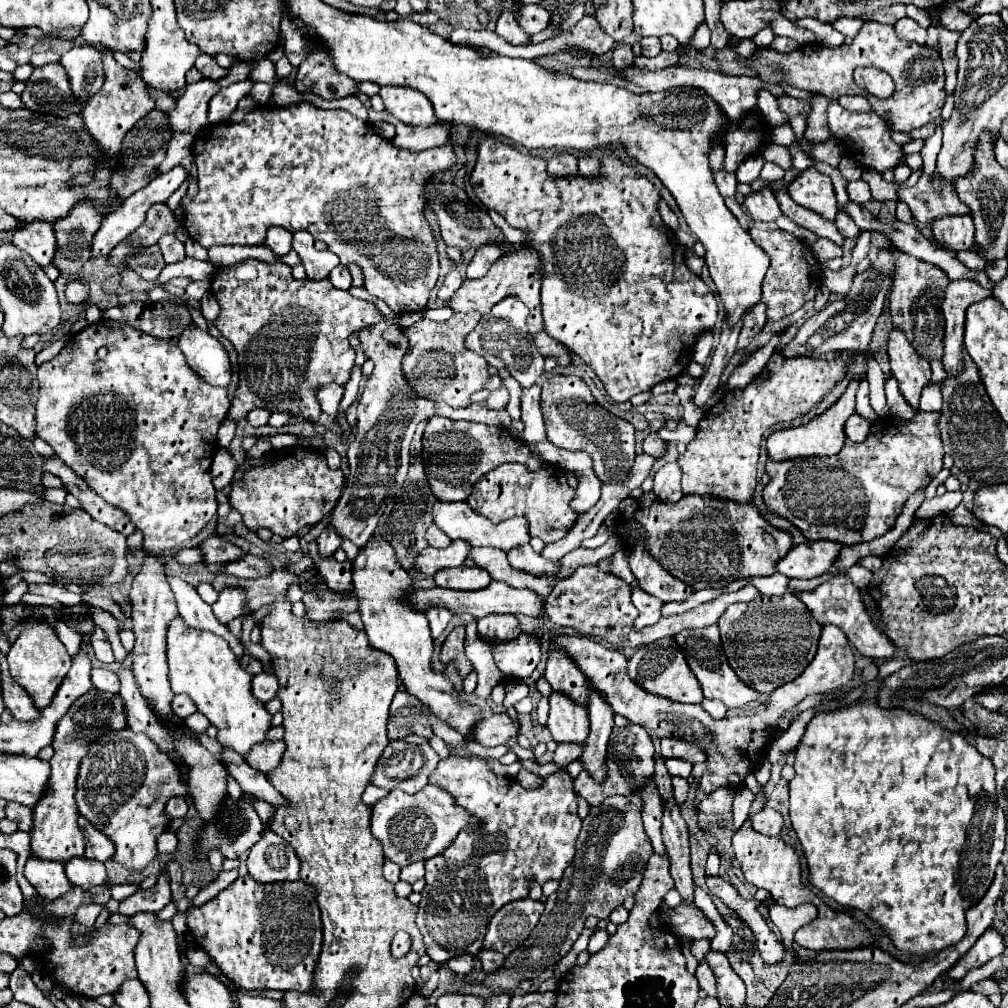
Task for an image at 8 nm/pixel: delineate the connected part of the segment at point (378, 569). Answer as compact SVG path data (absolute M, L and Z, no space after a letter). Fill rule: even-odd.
M380 538L366 546L354 560L352 584L360 598L360 616L370 644L394 658L400 680L412 696L422 700L434 714L438 714L438 718L442 718L442 722L446 720L448 726L454 728L458 734L470 738L474 726L482 720L482 708L462 700L454 684L442 672L434 672L434 640L430 636L428 620L426 614L414 612L410 606L402 604L402 596L406 594L406 590L412 588L412 580L408 572L398 564L394 548Z

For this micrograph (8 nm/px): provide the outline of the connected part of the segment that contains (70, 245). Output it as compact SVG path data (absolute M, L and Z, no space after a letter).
M82 198L74 210L70 210L68 218L58 218L54 222L56 234L56 254L52 266L56 266L64 274L76 274L82 266L92 258L90 242L102 224L102 210L98 210L96 202Z

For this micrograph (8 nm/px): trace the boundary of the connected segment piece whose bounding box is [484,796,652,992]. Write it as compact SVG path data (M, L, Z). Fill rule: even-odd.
M612 796L606 798L600 806L590 808L590 814L582 820L574 862L566 868L560 880L560 888L548 896L538 926L520 948L506 956L504 966L494 972L486 972L484 986L512 992L518 990L520 982L524 980L538 980L546 968L558 964L572 950L590 916L598 920L608 918L626 896L636 894L650 854L652 846L642 824L642 798L630 796L620 800L618 796Z

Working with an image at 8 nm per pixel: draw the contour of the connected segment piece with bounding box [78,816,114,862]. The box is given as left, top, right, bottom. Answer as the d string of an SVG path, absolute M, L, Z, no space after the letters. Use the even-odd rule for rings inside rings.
M78 818L78 826L84 834L84 840L86 840L86 858L92 858L92 860L110 860L112 854L114 854L114 844L102 834L98 832L94 826L90 826L90 822L86 818Z

